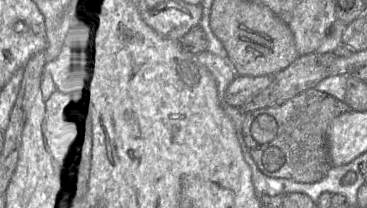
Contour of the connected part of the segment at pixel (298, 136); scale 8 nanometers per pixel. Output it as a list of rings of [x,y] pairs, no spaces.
[[[308,89],[284,103],[245,114],[242,134],[248,151],[258,169],[266,176],[313,184],[323,180],[332,167],[327,132],[334,118],[350,110],[349,106],[326,93]]]

